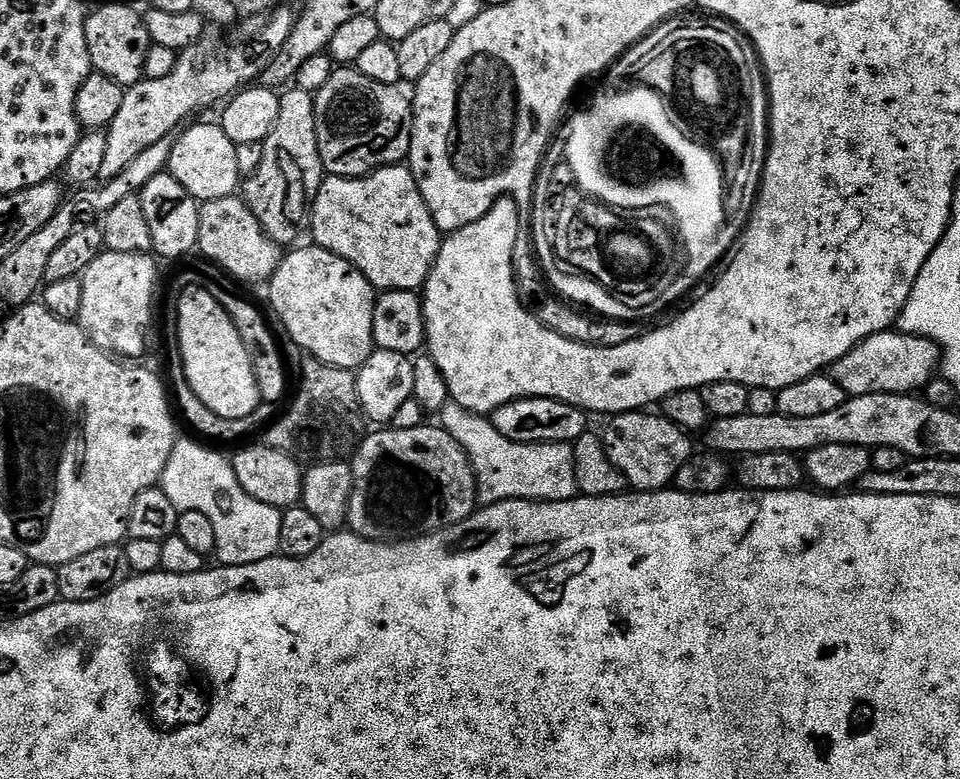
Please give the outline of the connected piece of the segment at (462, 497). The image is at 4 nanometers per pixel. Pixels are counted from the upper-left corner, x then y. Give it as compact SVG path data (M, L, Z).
M393 426L383 430L372 430L363 437L367 444L380 444L384 452L392 452L399 456L405 463L411 463L420 467L433 479L440 480L440 486L444 488L444 500L448 500L448 508L456 508L460 512L460 504L471 512L477 511L478 493L476 491L476 472L472 468L472 461L468 459L466 450L456 439L451 436L442 426L423 426L414 429L398 429Z

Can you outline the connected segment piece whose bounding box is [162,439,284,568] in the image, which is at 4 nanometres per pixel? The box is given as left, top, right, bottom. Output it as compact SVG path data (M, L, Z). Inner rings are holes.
M181 439L178 450L172 453L171 465L163 474L162 487L180 513L198 510L198 514L210 518L216 539L214 556L223 567L250 566L273 559L279 553L284 512L258 502L258 498L250 498L242 490L229 457L219 456L192 440Z

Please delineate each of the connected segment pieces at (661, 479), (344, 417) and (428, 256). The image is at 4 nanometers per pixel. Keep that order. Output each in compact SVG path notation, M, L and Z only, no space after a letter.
M648 410L638 412L623 412L621 416L613 416L607 421L608 424L602 431L602 439L604 441L604 449L610 458L610 462L614 462L616 469L628 479L629 485L637 492L659 492L667 489L668 484L680 471L684 468L684 463L688 459L691 461L692 444L688 441L689 433L676 423L675 419L669 418L667 415L651 416L653 413Z
M308 362L304 368L304 381L294 396L295 392L288 413L285 416L283 413L263 433L263 443L300 458L313 456L311 459L316 462L340 462L351 457L366 432L366 417L360 411L360 399L356 393L356 372Z
M407 166L380 168L377 172L355 178L328 176L312 204L311 228L312 236L316 239L313 241L319 247L350 261L371 282L373 288L390 292L423 289L442 243L442 233L434 218L430 218L430 210L418 190L418 182Z

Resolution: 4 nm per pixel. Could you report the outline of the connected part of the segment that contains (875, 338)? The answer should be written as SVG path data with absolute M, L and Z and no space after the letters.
M889 330L874 334L854 346L838 363L832 365L830 375L848 396L879 392L912 394L932 383L932 371L935 368L937 371L941 360L942 353L932 341L921 340L919 336L906 336L899 330Z

